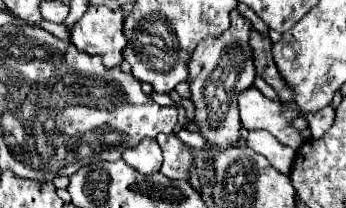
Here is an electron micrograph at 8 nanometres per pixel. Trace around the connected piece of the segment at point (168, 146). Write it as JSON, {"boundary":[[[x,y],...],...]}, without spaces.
{"boundary":[[[158,135],[156,137],[162,153],[164,153],[164,163],[162,163],[162,173],[168,175],[170,179],[184,179],[188,181],[188,169],[192,165],[192,157],[188,147],[176,137],[176,135]]]}

